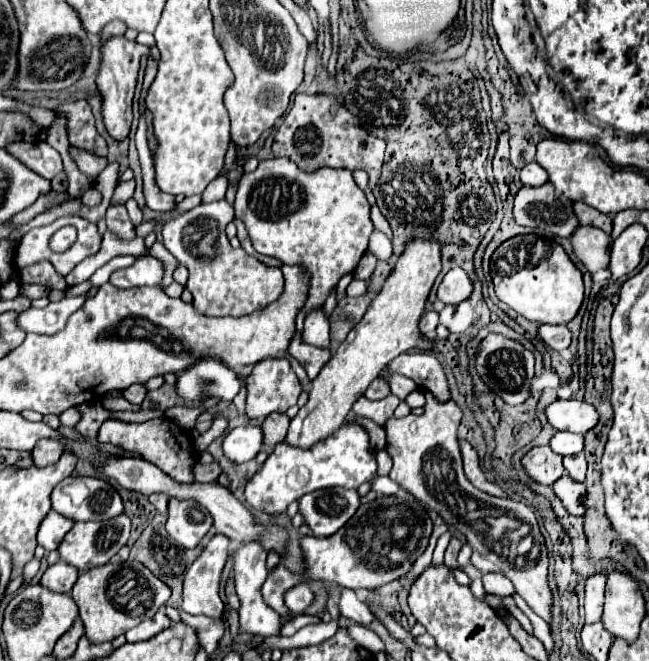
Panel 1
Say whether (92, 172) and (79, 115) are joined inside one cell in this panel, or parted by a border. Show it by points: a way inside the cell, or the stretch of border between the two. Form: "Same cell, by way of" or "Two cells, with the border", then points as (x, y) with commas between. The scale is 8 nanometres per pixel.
Two cells, with the border (71, 145), (77, 147), (77, 149), (89, 150), (89, 153), (96, 153), (99, 154), (101, 157), (106, 157)

